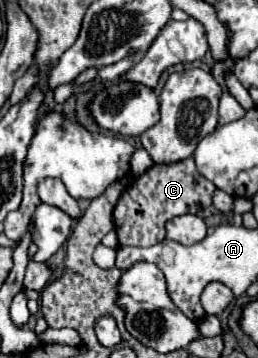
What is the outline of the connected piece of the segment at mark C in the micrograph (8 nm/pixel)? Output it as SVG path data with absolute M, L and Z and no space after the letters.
M191 157L169 163L153 165L143 175L135 177L119 197L113 209L113 223L119 237L119 245L151 247L165 239L165 223L177 215L201 213L211 205L211 197L217 187L209 183L203 175L197 175L195 163Z

